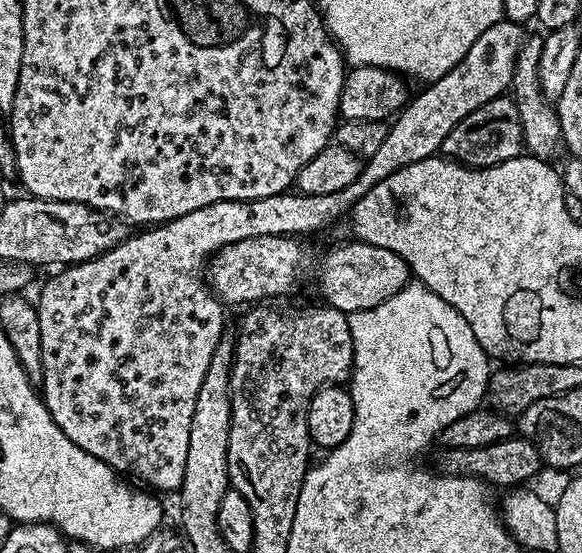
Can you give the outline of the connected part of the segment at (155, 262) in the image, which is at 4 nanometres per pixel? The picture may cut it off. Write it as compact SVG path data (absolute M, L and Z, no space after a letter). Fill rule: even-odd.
M503 19L492 23L492 27L488 27L488 31L468 47L468 55L464 55L448 75L429 82L423 93L415 97L413 94L393 118L388 135L376 155L365 158L359 177L342 191L333 191L332 194L287 191L251 201L208 203L208 207L188 211L188 215L143 228L91 261L59 268L55 277L47 279L42 294L36 297L36 304L42 352L40 396L60 431L64 431L76 447L88 451L88 455L96 455L96 459L119 475L139 477L134 479L147 481L142 482L147 486L155 485L150 486L155 490L181 490L196 395L200 395L200 383L204 383L204 375L208 375L212 351L216 351L224 335L225 329L222 328L226 325L227 310L204 280L204 270L210 258L224 246L238 243L240 239L314 233L332 224L337 217L343 218L360 198L376 187L376 183L388 179L388 175L400 171L400 167L435 156L441 150L448 131L452 131L460 119L472 115L472 111L484 107L484 103L503 96L513 86L516 59L524 40L522 29L517 21ZM54 297L70 298L54 305Z

